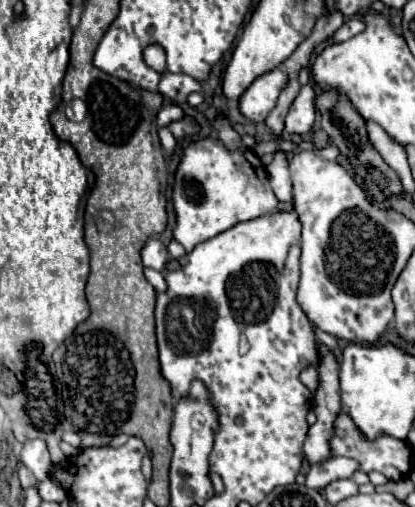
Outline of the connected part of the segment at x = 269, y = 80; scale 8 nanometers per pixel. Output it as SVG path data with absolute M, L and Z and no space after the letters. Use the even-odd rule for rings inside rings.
M274 68L272 72L258 76L240 98L240 112L252 122L264 122L264 118L272 112L280 92L288 86L288 82L290 78L282 68Z

